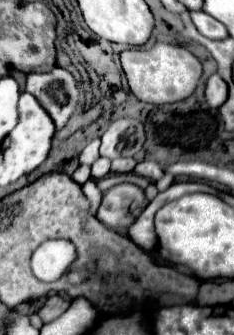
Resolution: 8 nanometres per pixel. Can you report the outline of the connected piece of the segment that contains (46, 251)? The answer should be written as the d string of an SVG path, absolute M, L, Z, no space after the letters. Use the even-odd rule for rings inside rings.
M44 241L31 257L31 268L37 279L55 281L77 259L75 246L69 241Z

